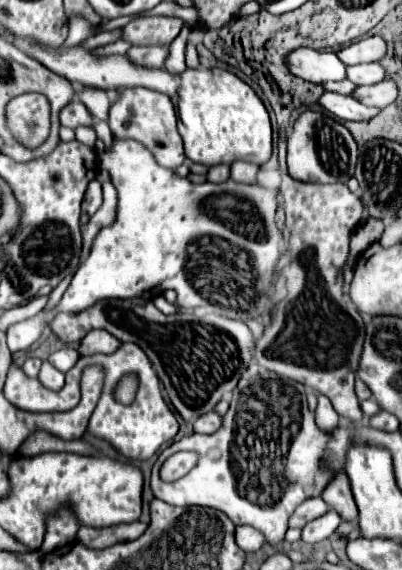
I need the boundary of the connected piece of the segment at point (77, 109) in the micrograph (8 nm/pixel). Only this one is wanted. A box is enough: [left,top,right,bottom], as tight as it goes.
[60,99,92,129]

